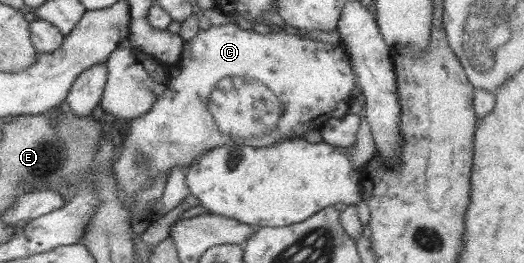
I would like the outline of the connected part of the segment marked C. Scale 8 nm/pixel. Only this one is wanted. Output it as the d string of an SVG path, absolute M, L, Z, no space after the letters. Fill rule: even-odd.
M233 21L221 26L211 25L207 30L200 29L191 40L184 41L176 68L179 73L172 76L152 110L129 121L129 136L125 138L123 150L113 166L119 200L130 212L134 210L135 195L151 187L154 175L170 173L173 167L185 170L209 149L223 146L229 141L241 142L245 138L256 137L257 146L267 147L302 138L307 130L320 128L326 120L341 118L349 110L349 101L356 86L356 74L342 42L332 45L311 40L289 28L261 34L253 29L241 29ZM139 155L149 161L149 166L135 164Z

